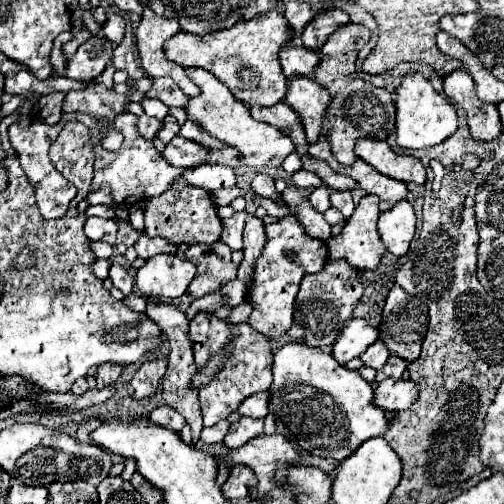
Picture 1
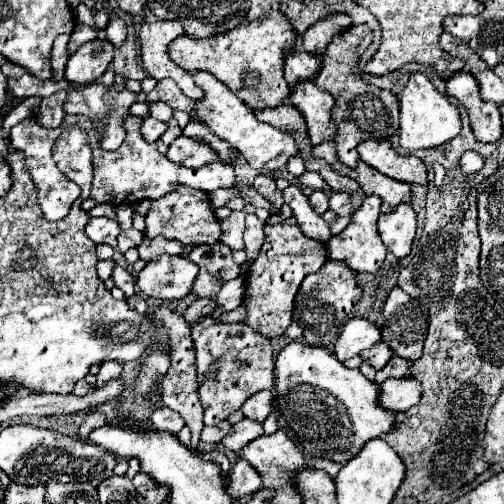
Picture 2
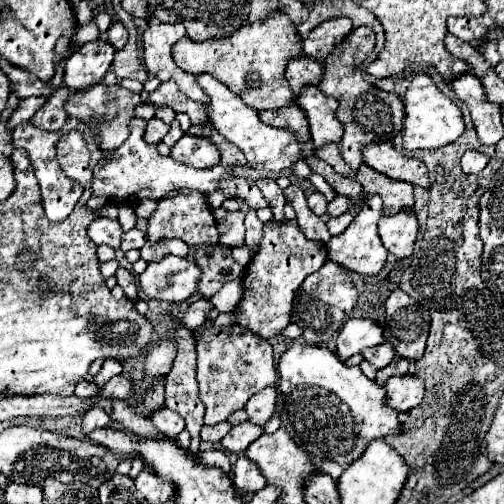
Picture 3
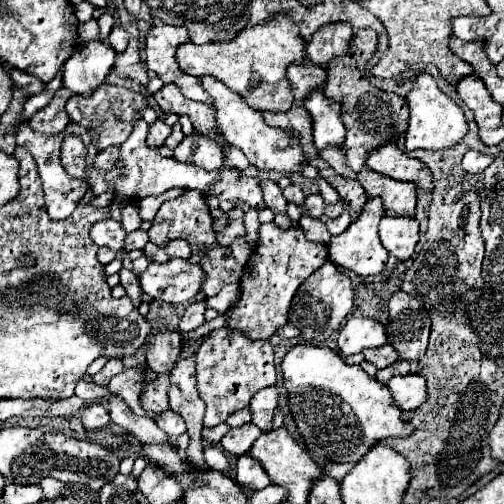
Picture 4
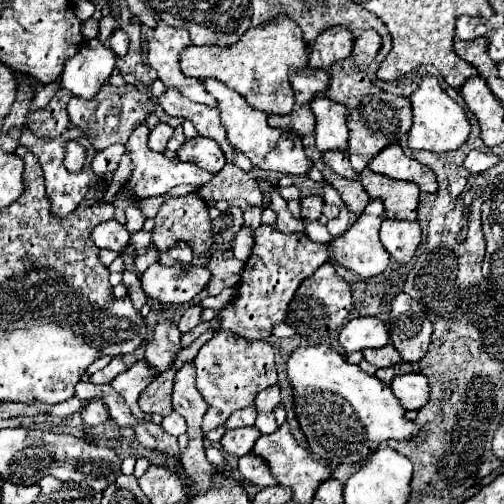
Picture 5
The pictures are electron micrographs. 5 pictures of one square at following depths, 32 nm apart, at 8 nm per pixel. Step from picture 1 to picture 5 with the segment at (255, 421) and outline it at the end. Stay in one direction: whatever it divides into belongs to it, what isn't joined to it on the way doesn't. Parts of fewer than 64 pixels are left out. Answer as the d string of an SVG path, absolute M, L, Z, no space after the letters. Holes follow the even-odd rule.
M244 426L244 428L228 430L219 442L228 454L240 458L252 450L258 438L260 438L260 430L256 426Z

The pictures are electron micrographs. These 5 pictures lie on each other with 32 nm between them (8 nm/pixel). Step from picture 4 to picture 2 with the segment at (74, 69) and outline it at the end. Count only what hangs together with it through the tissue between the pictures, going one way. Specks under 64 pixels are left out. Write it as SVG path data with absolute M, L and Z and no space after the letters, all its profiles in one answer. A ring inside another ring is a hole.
M94 38L82 44L76 50L76 54L70 56L64 78L80 86L92 84L106 72L112 60L112 52L114 52L114 44L104 38Z

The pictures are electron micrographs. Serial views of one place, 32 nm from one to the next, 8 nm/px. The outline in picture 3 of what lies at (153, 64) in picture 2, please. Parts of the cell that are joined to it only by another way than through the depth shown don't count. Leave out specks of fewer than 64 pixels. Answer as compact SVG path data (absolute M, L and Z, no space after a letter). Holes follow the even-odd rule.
M148 16L146 22L148 22L148 28L142 32L146 70L160 80L174 80L188 98L192 98L196 102L206 102L208 96L196 84L194 76L184 72L182 68L178 68L176 62L172 60L172 44L176 40L180 40L182 36L186 36L184 26L160 22L152 16Z

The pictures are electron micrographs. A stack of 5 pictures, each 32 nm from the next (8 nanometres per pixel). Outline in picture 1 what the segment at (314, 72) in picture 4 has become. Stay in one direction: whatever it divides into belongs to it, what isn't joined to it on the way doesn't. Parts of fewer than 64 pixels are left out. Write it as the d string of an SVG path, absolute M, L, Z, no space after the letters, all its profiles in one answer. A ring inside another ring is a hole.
M288 40L280 48L280 64L282 64L286 78L292 78L296 74L310 76L314 72L314 66L318 64L318 60L320 60L318 52L298 46L294 40Z

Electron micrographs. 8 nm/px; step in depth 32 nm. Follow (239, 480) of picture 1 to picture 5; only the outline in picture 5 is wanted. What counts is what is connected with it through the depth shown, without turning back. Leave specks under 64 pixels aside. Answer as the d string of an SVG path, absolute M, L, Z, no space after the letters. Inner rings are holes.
M246 454L246 456L238 458L238 474L240 474L242 482L250 482L252 486L258 486L258 488L276 484L276 480L270 476L266 462L254 454Z

